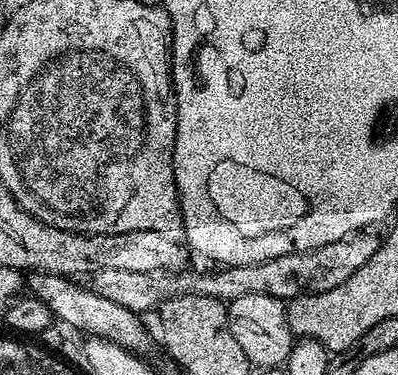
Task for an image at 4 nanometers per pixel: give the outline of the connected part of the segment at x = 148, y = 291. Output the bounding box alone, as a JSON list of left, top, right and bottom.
[90,230,380,314]

